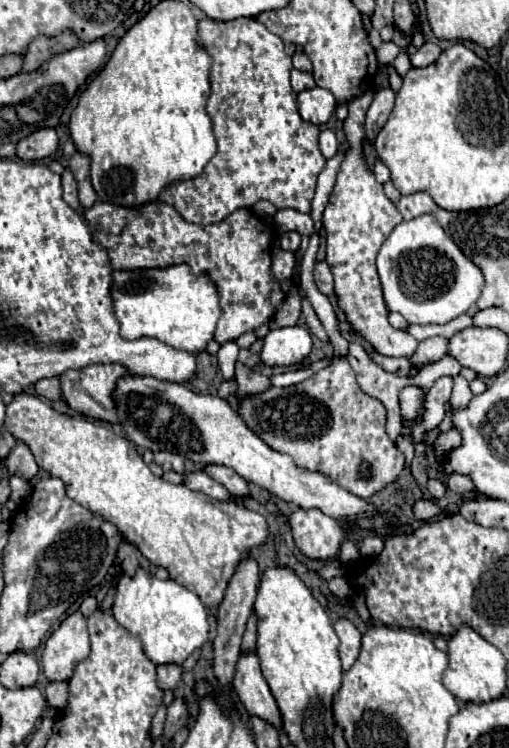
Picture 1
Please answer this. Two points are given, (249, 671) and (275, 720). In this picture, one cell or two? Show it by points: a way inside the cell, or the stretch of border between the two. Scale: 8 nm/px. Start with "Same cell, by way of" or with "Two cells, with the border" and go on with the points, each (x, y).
Same cell, by way of (264, 691)

